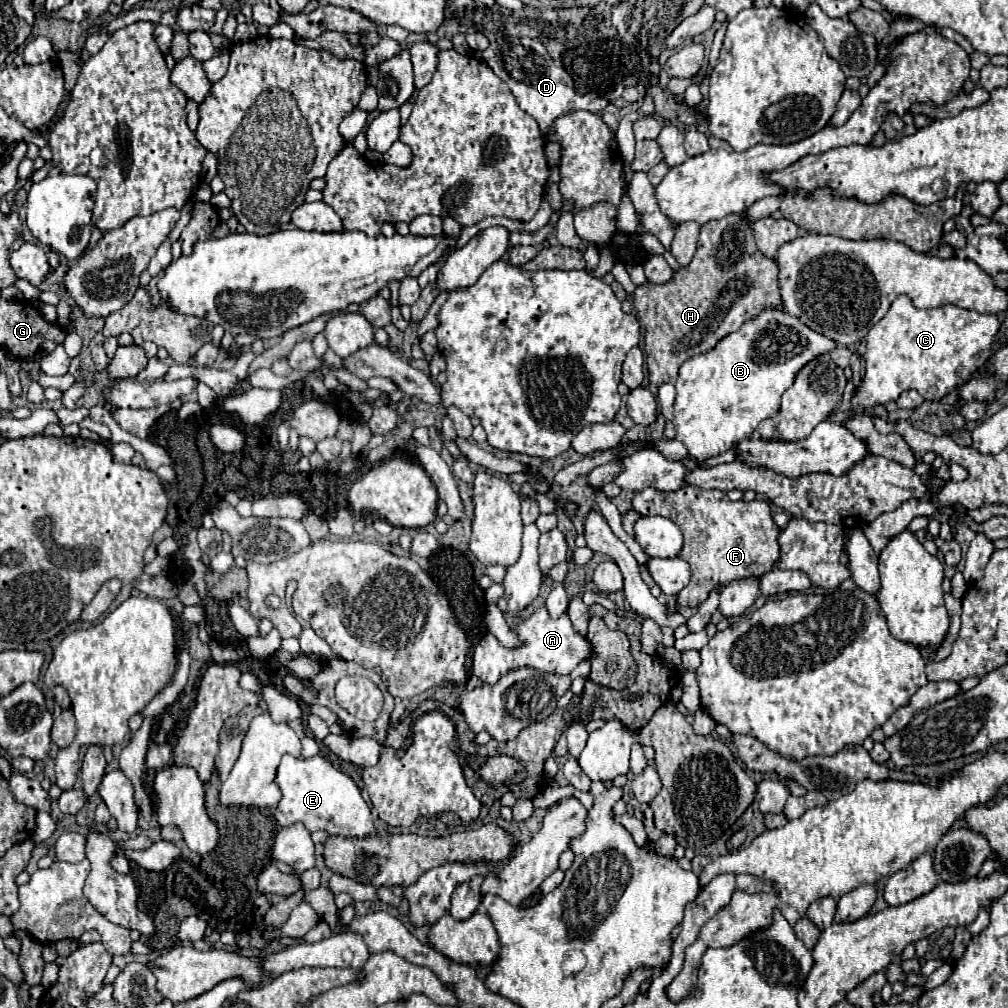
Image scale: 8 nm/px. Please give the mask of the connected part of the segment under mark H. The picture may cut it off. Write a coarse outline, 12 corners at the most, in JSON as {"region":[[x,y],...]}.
{"region":[[741,214],[633,306],[649,382],[781,308],[775,260]]}

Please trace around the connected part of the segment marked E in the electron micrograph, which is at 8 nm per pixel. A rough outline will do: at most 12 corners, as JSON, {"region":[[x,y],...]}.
{"region":[[285,754],[279,826],[363,838],[375,830],[359,786],[321,756]]}

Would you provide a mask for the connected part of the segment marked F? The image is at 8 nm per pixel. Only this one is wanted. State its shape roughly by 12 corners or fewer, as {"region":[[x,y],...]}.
{"region":[[683,486],[635,494],[683,532],[677,606],[779,562],[767,502]]}

